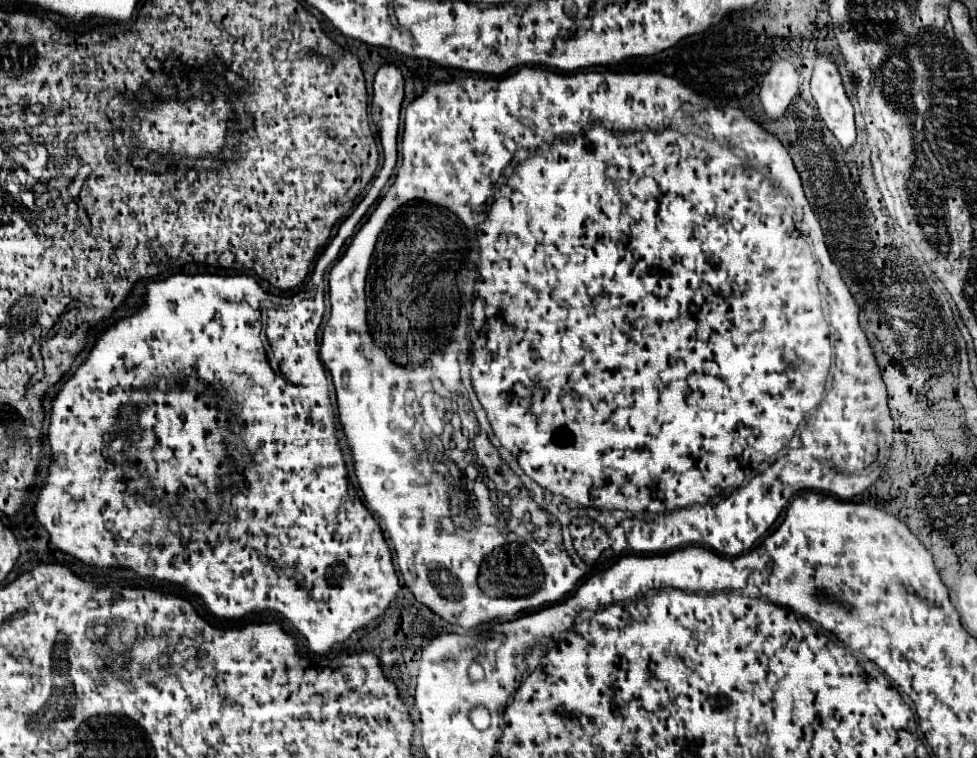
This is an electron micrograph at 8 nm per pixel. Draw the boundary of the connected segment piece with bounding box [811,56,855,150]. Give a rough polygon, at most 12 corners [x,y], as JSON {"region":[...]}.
{"region":[[815,60],[811,94],[843,150],[855,144],[853,106],[837,66]]}

